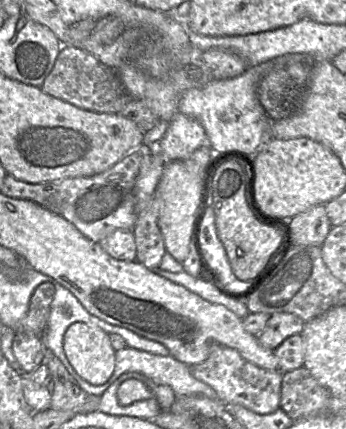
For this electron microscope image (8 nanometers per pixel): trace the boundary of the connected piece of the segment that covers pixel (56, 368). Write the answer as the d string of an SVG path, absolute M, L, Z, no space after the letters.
M48 349L42 364L48 367L51 379L54 381L51 409L72 410L86 402L88 394L80 388L63 363Z

